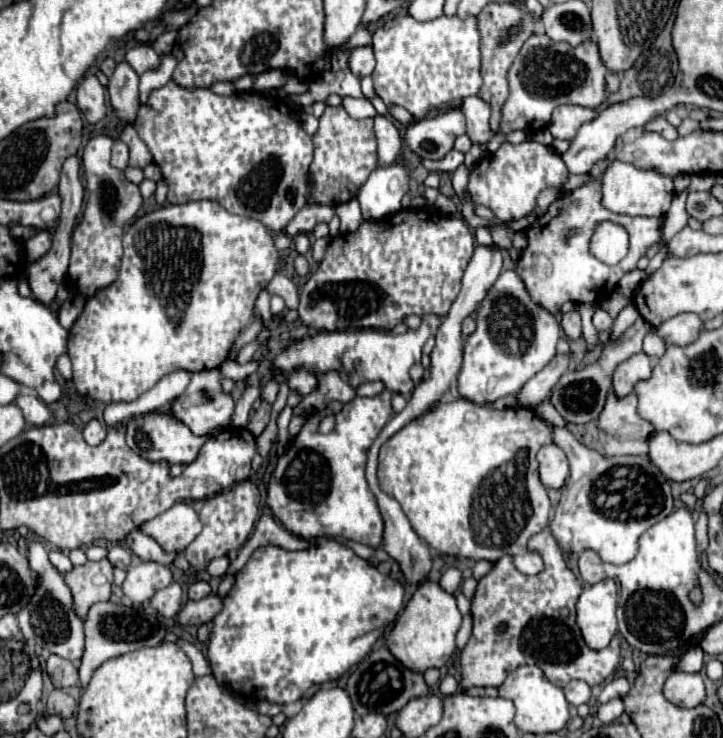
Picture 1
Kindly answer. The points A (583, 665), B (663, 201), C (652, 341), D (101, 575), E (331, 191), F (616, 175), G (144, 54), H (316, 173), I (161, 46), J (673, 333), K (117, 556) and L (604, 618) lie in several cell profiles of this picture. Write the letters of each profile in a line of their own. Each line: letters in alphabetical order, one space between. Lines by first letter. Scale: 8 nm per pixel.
A
B F
C
D
E H
G
I
J
K
L

